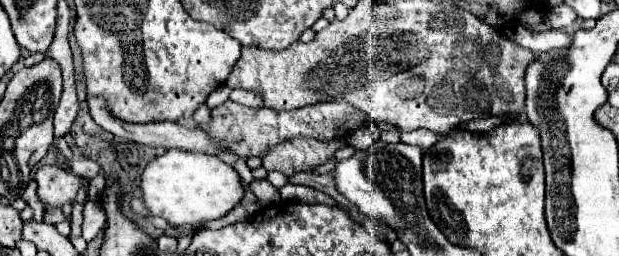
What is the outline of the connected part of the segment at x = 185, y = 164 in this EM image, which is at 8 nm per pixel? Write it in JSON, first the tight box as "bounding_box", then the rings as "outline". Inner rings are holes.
{"bounding_box":[140,149,244,227],"outline":[[[168,149],[164,155],[154,157],[144,167],[140,189],[148,217],[162,217],[172,227],[218,219],[226,215],[232,207],[236,207],[244,193],[238,173],[216,155],[178,149]]]}

